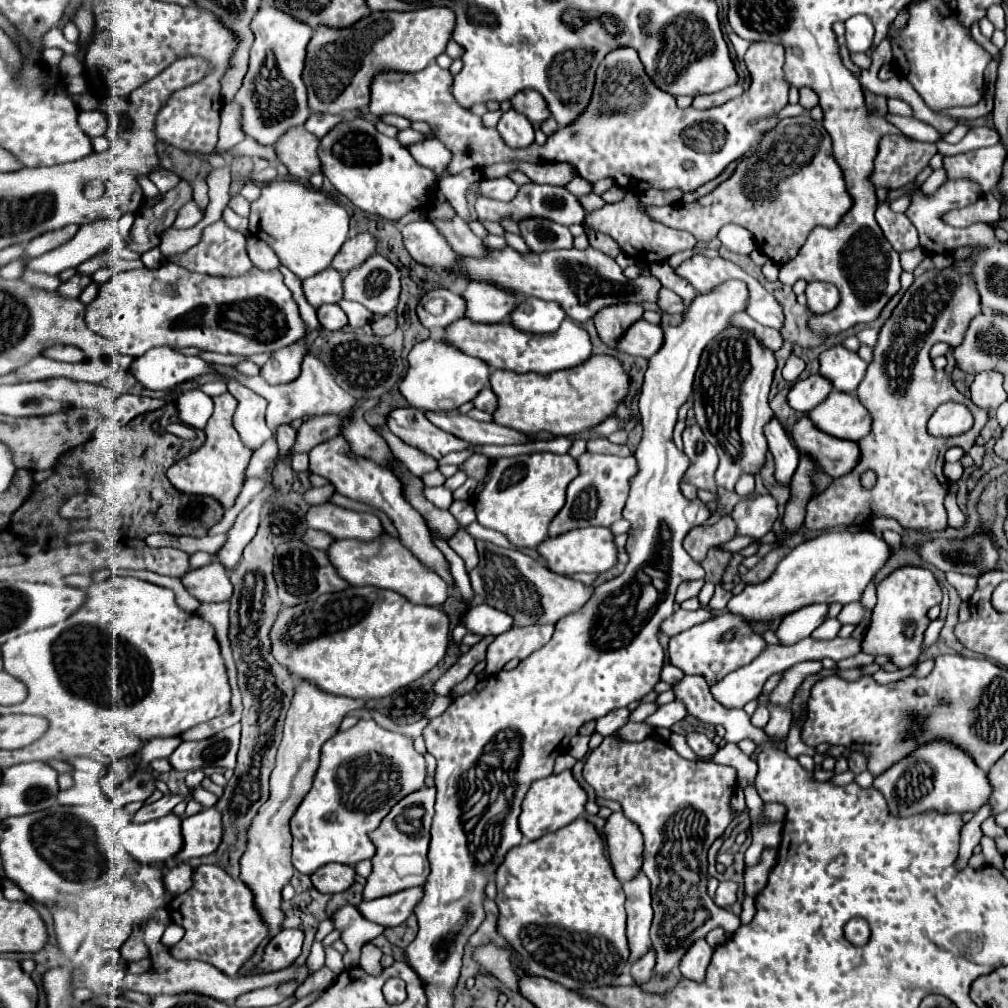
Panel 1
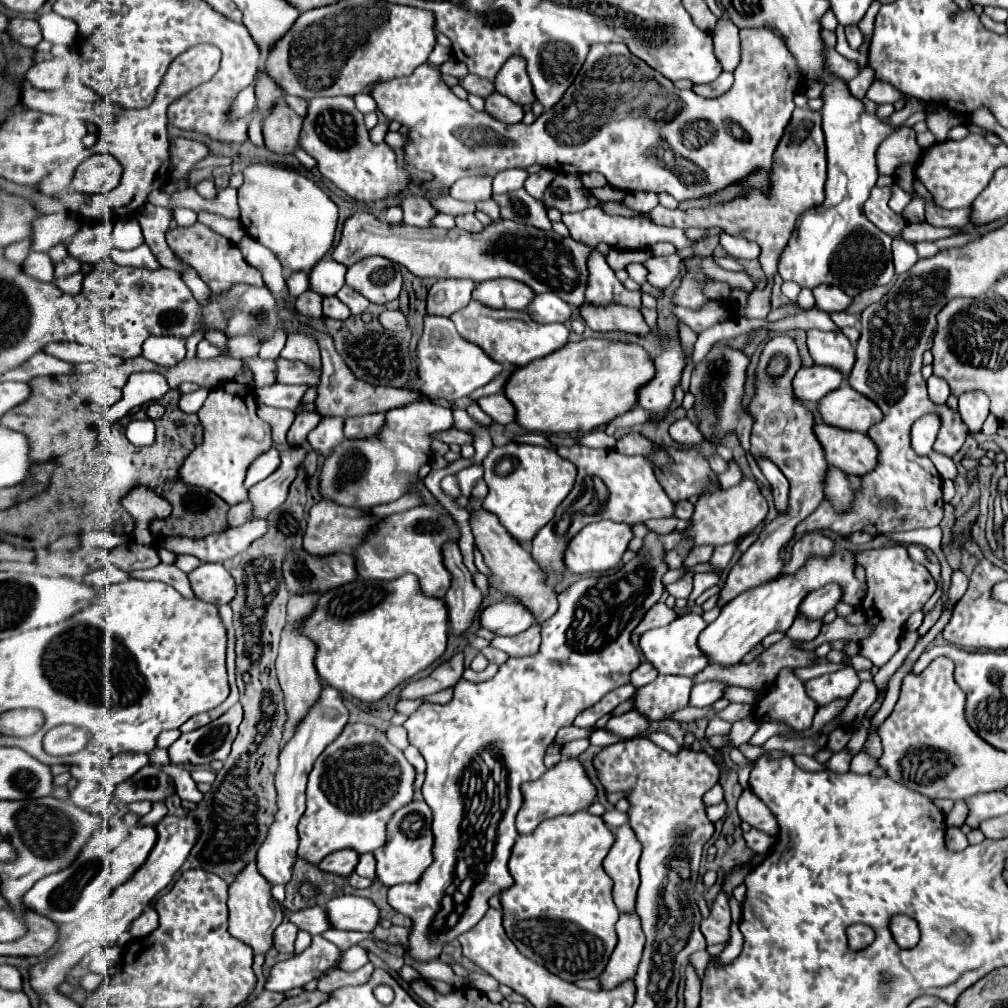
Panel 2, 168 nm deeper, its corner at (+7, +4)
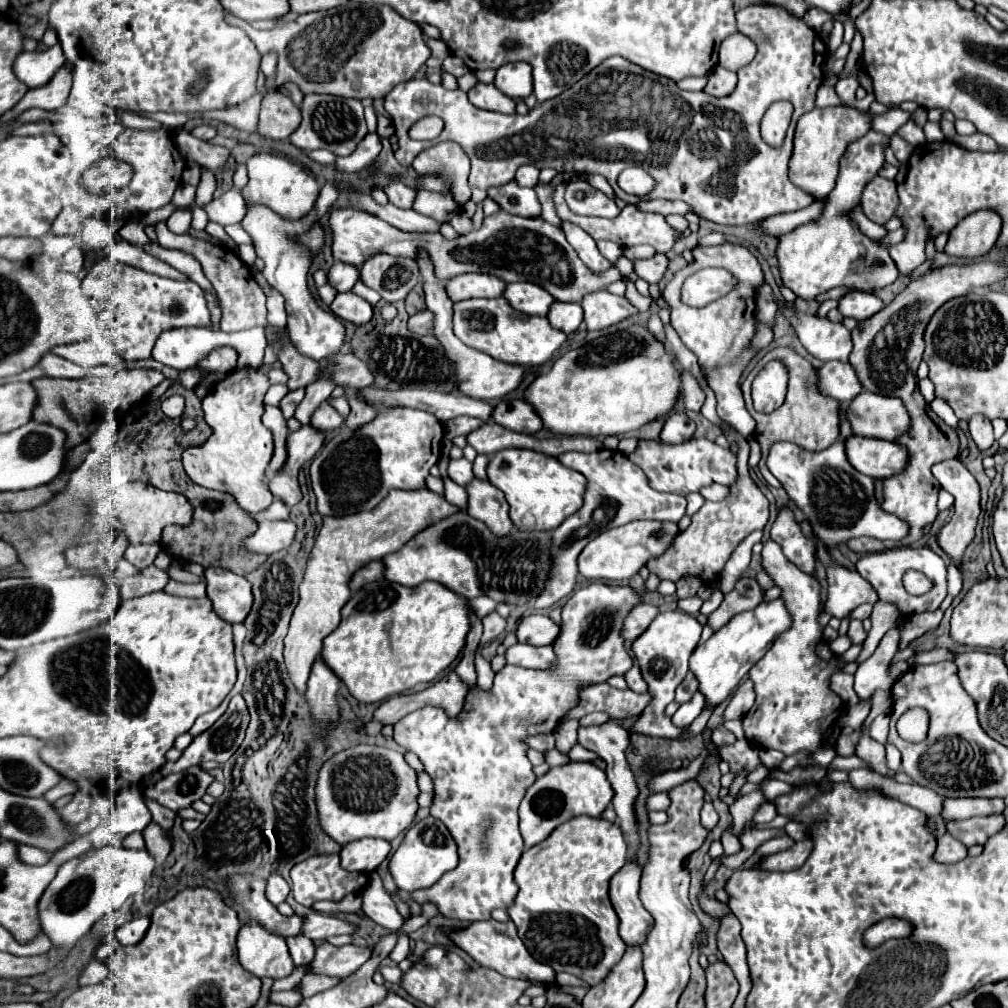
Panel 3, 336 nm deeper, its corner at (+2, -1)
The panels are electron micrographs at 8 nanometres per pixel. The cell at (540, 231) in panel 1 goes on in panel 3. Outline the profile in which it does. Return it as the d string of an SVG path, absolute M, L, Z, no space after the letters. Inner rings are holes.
M509 181L501 187L489 187L487 195L495 199L503 211L521 215L521 217L537 217L541 215L541 205L537 201L537 195L533 189L519 187L517 181Z

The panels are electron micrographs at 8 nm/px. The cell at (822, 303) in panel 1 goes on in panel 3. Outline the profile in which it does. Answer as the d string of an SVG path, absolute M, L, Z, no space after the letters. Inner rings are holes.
M851 291L839 301L839 311L845 317L853 317L857 321L873 317L883 307L883 301L875 293L867 291Z

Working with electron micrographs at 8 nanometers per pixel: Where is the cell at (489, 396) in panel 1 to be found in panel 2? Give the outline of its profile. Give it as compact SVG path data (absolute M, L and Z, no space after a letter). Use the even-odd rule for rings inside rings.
M504 394L486 396L486 398L480 398L476 402L488 416L492 416L494 422L498 422L498 424L514 422L514 406L510 404L510 400Z

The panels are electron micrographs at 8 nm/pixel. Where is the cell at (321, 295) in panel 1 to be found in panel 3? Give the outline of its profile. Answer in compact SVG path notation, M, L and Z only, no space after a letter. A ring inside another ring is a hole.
M335 263L329 269L329 285L337 291L351 291L353 285L359 281L359 269L347 263Z

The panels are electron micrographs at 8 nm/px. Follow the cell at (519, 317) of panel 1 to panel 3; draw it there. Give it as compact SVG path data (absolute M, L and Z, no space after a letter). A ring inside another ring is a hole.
M555 301L549 311L549 321L555 329L561 329L563 333L573 333L579 329L583 321L583 309L579 303L559 303Z

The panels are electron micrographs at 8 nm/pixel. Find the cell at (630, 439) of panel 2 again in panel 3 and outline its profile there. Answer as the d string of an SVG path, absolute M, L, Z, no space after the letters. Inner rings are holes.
M691 439L681 445L667 445L661 441L639 441L639 447L635 449L635 453L629 455L629 459L643 469L653 489L677 493L683 497L711 483L733 485L737 481L737 457L731 453L731 449L719 447L715 441L709 439Z

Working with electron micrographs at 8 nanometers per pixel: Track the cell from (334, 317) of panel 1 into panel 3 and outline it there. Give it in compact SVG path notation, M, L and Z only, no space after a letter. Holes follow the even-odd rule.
M353 291L337 293L335 301L329 307L337 317L347 319L355 325L363 325L373 317L373 305L367 303L363 297L355 295Z

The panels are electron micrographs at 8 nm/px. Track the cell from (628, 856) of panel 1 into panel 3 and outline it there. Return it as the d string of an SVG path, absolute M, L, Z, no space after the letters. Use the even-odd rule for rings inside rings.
M627 863L613 879L611 879L611 901L619 915L619 937L625 945L643 945L653 925L651 913L643 907L639 899L639 881L641 867Z

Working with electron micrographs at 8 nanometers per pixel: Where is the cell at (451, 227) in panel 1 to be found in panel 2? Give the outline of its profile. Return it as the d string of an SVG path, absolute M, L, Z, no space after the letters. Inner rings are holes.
M402 196L402 210L404 210L404 222L418 228L430 228L432 218L438 214L438 210L430 204L428 198L422 196Z

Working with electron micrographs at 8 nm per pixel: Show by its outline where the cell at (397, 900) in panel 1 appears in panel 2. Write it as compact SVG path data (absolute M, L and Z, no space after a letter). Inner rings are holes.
M338 896L326 904L334 928L374 932L380 920L380 908L362 896Z

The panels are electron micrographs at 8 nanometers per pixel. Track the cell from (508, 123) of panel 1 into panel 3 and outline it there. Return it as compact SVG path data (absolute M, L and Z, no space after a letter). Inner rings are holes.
M477 83L475 87L469 89L467 97L479 109L497 113L515 113L515 101L505 97L493 83Z

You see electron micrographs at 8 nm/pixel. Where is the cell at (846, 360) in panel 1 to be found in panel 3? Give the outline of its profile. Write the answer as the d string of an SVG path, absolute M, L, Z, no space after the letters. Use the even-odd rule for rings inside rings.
M777 301L777 309L795 329L801 345L821 361L847 361L851 353L851 337L849 329L843 323L831 323L827 317L799 313L795 303Z

